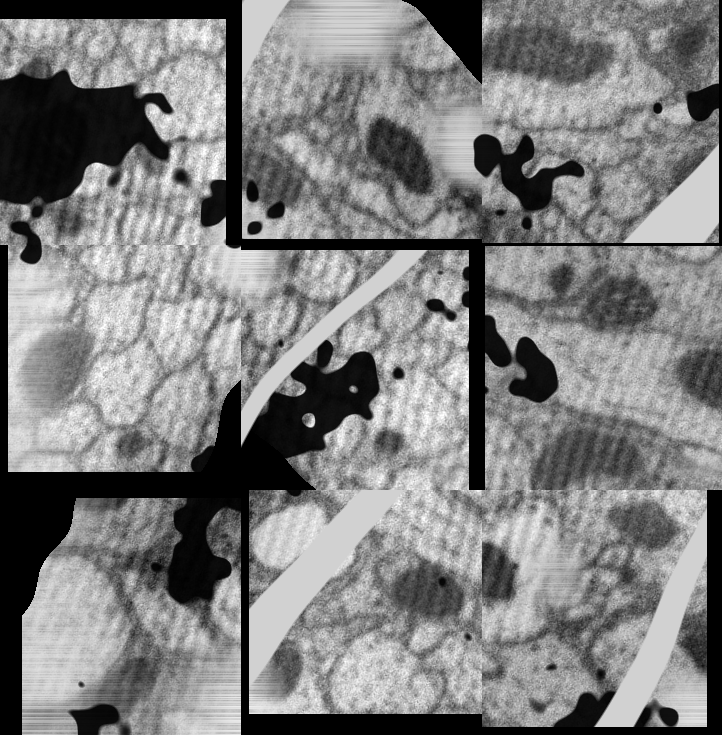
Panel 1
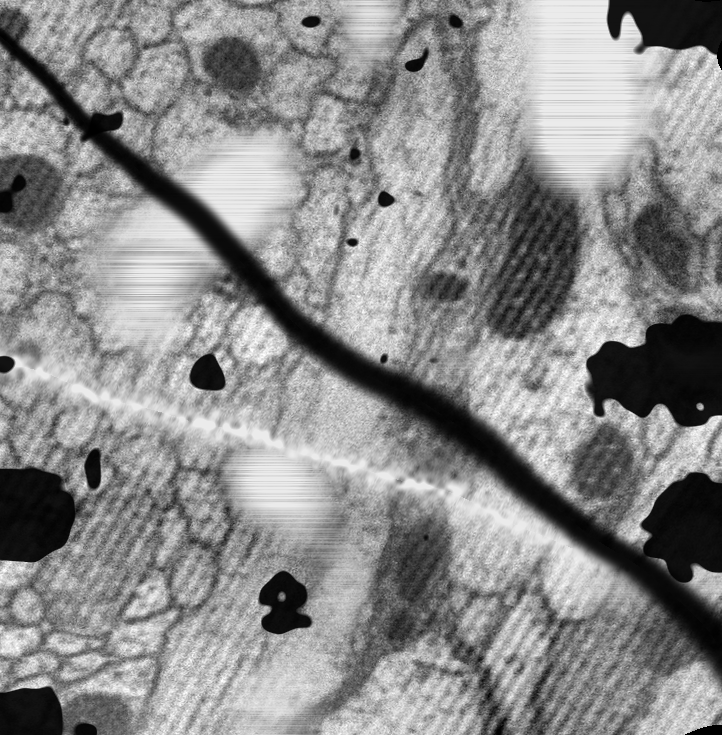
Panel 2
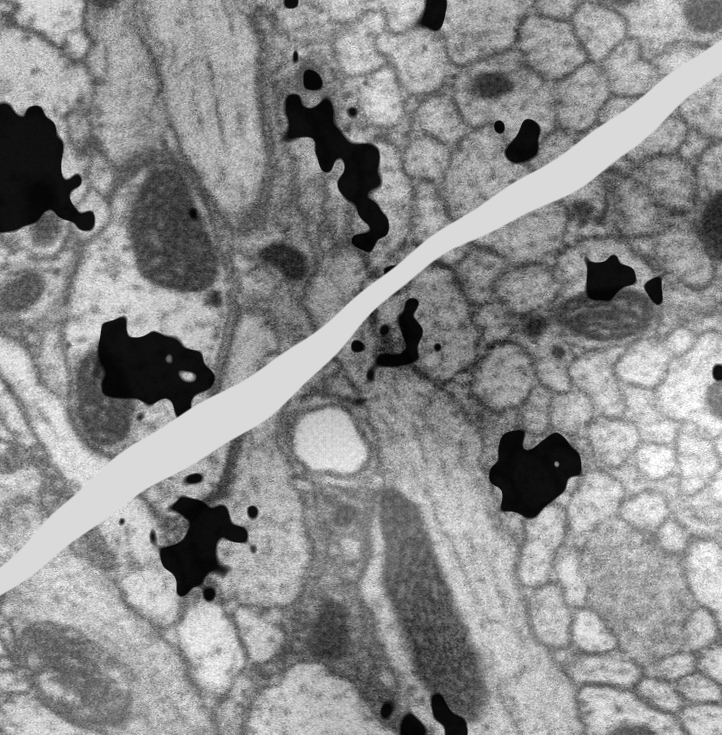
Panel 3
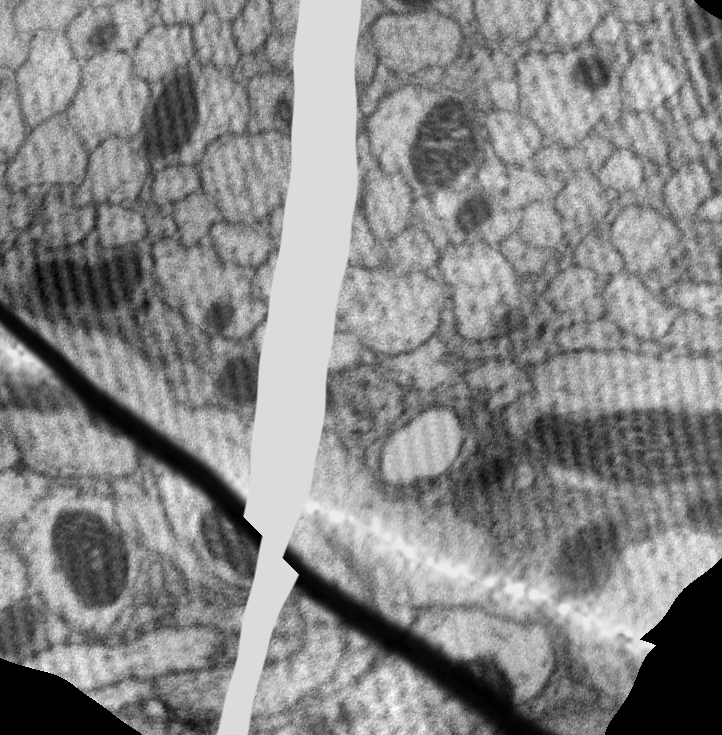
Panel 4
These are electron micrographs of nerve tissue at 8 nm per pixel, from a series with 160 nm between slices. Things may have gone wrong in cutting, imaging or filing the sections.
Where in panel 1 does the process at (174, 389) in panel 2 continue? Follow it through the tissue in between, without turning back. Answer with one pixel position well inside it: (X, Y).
(441, 289)

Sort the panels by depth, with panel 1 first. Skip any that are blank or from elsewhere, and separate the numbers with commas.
1, 4, 3, 2

